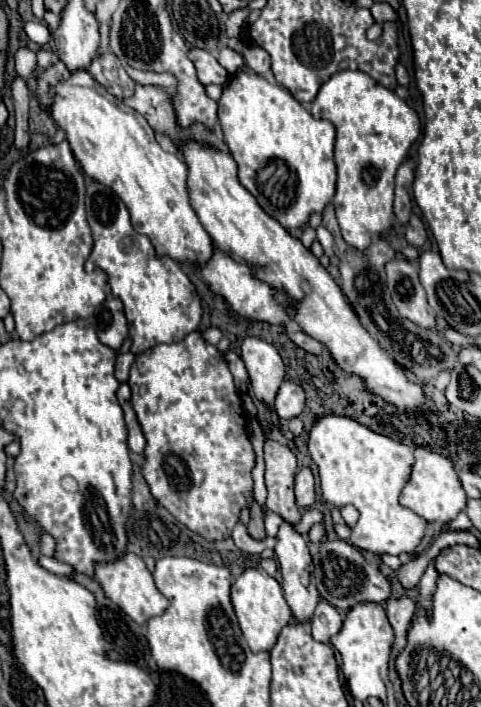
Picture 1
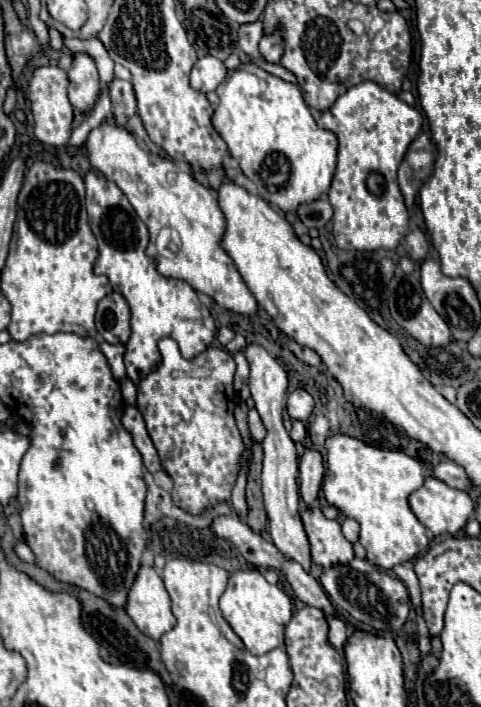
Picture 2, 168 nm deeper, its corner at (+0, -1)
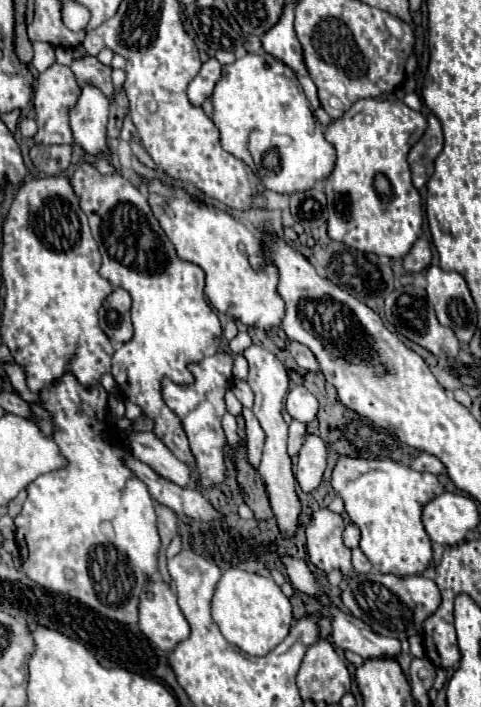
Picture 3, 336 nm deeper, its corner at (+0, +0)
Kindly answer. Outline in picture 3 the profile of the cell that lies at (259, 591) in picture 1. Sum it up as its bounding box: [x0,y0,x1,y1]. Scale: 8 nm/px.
[213,568,293,656]

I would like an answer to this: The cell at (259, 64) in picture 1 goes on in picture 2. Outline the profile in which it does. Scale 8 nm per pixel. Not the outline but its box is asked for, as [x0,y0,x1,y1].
[259,25,283,63]

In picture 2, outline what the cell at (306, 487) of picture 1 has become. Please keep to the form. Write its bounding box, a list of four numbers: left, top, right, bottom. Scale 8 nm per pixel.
[299,449,325,505]

